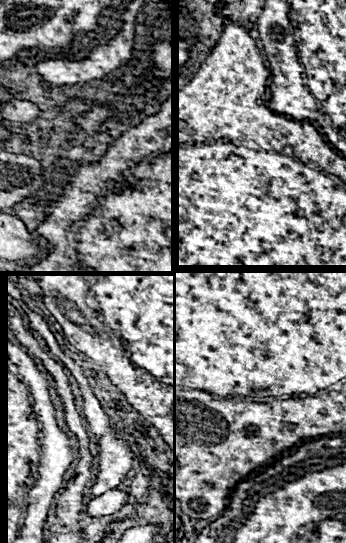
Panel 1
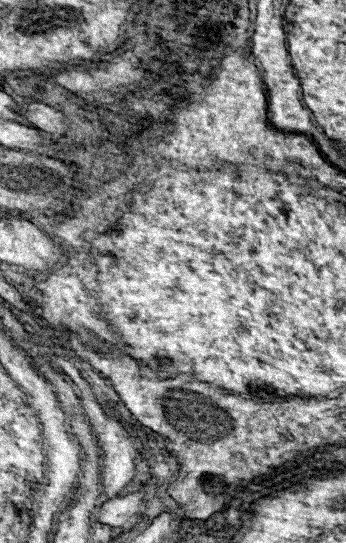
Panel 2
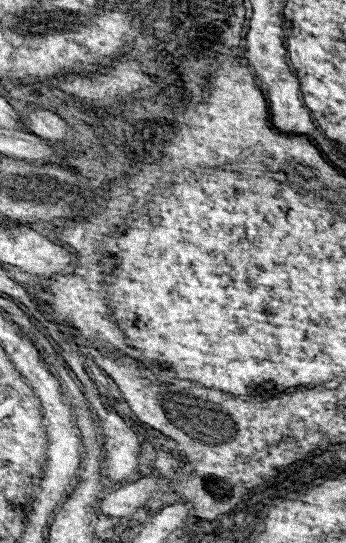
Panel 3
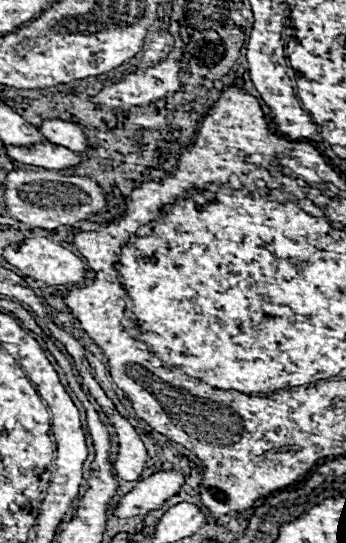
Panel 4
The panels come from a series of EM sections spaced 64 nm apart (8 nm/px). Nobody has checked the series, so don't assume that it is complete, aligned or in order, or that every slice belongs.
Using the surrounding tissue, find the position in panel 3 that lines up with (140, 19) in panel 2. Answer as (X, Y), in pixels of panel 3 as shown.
(138, 22)

